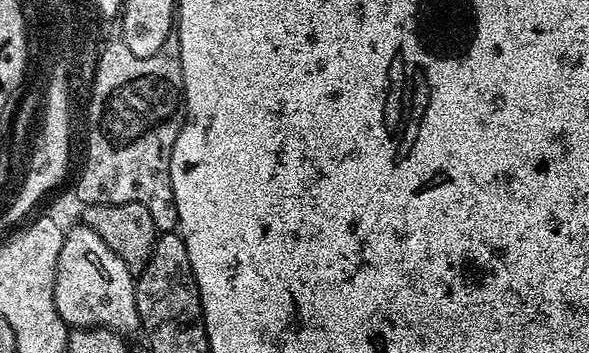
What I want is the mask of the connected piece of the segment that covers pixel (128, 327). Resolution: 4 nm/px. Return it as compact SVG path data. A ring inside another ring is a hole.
M83 226L65 231L54 278L54 304L72 328L109 328L121 334L140 328L134 273L126 270L122 258L94 230Z

